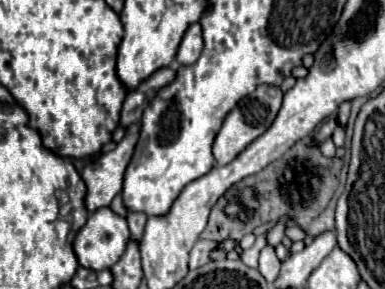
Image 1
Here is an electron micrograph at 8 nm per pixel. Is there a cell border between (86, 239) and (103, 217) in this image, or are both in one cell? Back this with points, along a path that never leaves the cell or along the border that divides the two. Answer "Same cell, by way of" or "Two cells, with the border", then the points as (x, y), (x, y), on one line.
Same cell, by way of (97, 230)

